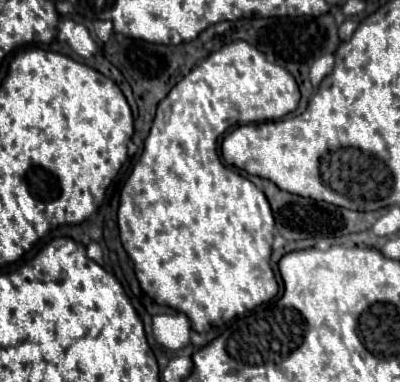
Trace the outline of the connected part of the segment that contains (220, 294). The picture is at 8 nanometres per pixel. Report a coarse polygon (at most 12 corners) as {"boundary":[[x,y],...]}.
{"boundary":[[248,42],[158,105],[120,194],[142,290],[208,332],[270,302],[274,216],[220,162],[294,112]]}

